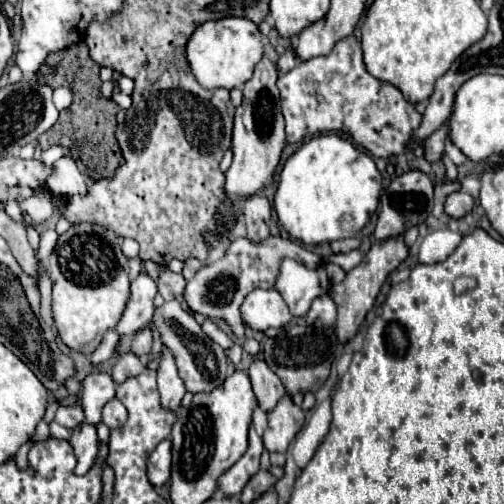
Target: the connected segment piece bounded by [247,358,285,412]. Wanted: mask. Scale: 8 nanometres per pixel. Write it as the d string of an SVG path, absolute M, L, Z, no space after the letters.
M255 358L249 366L249 378L251 378L251 384L253 384L253 392L257 396L257 402L259 402L259 408L263 408L265 412L273 410L275 402L285 394L285 388L279 380L279 376L267 366L265 360L259 360Z

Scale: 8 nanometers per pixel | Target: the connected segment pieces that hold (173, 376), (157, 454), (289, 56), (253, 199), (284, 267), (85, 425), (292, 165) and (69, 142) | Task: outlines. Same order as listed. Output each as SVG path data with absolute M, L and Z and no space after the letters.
M163 348L161 360L159 360L159 370L157 370L157 384L159 384L159 394L161 394L161 406L167 410L177 412L181 408L181 398L185 396L185 384L179 378L175 360L169 350Z
M163 440L149 456L147 478L155 488L161 488L165 482L169 482L171 478L171 440Z
M287 48L285 54L283 54L283 56L279 58L279 62L277 62L277 66L279 66L281 72L289 72L295 64L297 64L297 56L295 56L295 50L293 50L293 48Z
M253 194L243 202L243 216L247 222L247 238L259 242L269 236L271 204L261 194Z
M291 258L281 260L275 290L283 296L293 316L305 316L313 298L323 294L319 272Z
M81 422L79 426L75 426L71 430L71 446L77 454L77 468L75 468L75 474L85 474L91 466L93 466L93 460L97 456L97 430L93 424L89 422Z
M317 134L287 158L273 204L289 236L303 244L321 244L355 236L377 210L379 192L381 174L369 154L339 134Z
M79 42L79 46L71 46L71 50L49 54L45 64L53 66L55 72L49 76L37 76L39 84L47 84L51 88L59 88L59 86L69 88L73 92L73 102L67 110L59 112L57 124L51 130L47 130L47 134L37 138L37 148L45 150L53 144L65 146L69 148L69 154L77 162L81 174L89 176L91 180L113 176L115 168L123 162L123 156L119 154L119 146L115 140L117 104L111 98L105 98L99 90L101 66L91 60L85 42Z

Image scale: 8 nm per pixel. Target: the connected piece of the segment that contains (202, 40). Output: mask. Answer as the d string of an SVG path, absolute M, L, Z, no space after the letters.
M247 18L207 20L191 34L187 42L187 62L193 76L205 88L241 88L253 74L255 64L263 56L263 42L259 28Z

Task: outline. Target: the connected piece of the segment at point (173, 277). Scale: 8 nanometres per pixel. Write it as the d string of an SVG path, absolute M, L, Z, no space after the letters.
M163 270L159 280L159 294L165 298L165 300L181 300L183 298L183 290L185 290L185 278L183 274L175 274L171 270Z

